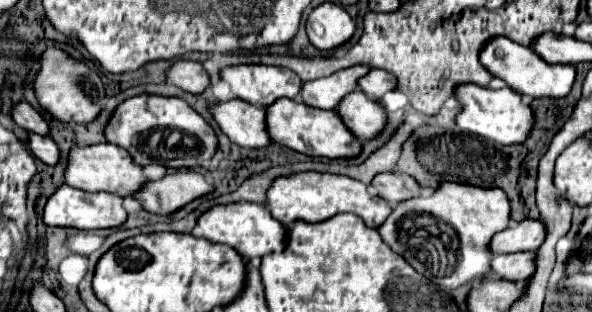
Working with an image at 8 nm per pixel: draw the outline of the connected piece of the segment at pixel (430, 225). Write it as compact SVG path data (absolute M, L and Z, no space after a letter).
M446 182L428 198L412 198L398 204L378 232L416 272L448 292L474 278L484 278L490 272L490 240L494 234L502 232L508 222L510 204L500 188L476 188Z

